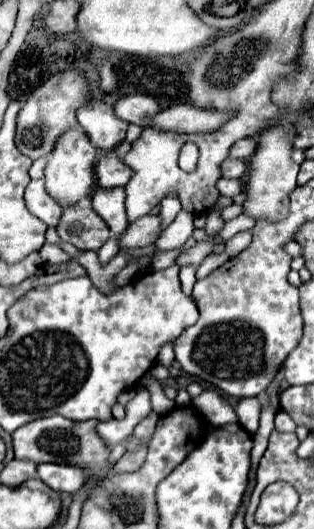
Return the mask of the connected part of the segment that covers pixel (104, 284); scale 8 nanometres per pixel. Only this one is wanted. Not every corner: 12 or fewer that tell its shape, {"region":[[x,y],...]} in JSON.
{"region":[[83,252],[77,262],[99,292],[111,294],[118,287],[115,276],[129,262],[117,254],[105,266],[97,252]]}

